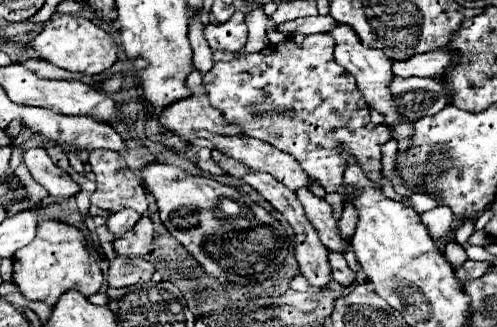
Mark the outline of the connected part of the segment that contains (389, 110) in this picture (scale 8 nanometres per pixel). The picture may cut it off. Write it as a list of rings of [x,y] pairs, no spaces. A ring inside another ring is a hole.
[[[337,24],[331,32],[329,32],[335,40],[335,60],[357,80],[357,88],[359,92],[365,96],[369,108],[375,108],[377,112],[381,112],[385,116],[385,124],[403,124],[403,116],[395,110],[395,104],[391,104],[391,94],[387,90],[387,84],[393,78],[391,72],[391,60],[375,48],[367,48],[361,44],[359,36],[355,34],[355,30],[349,28],[349,24]]]

